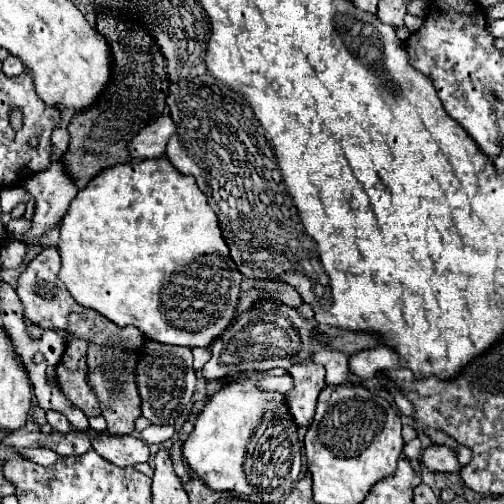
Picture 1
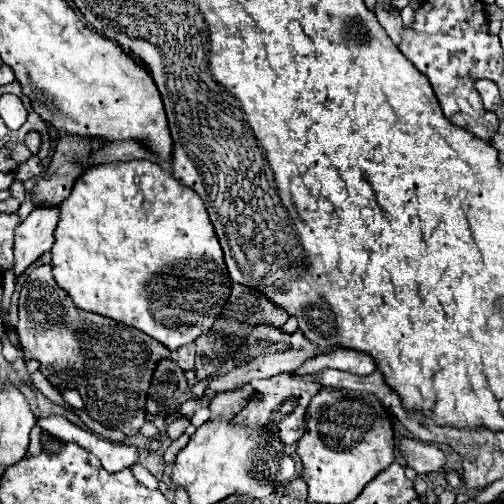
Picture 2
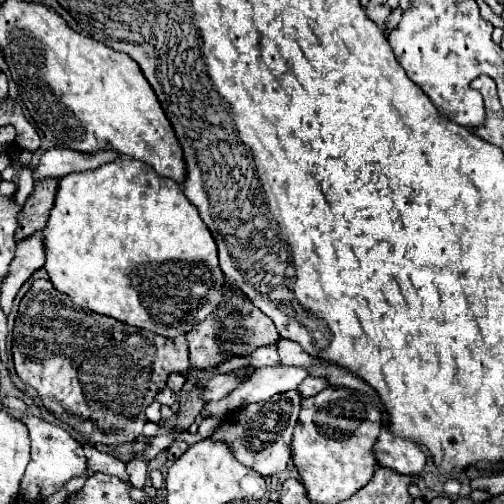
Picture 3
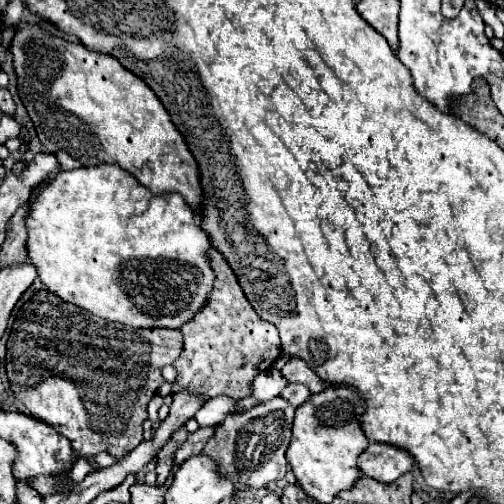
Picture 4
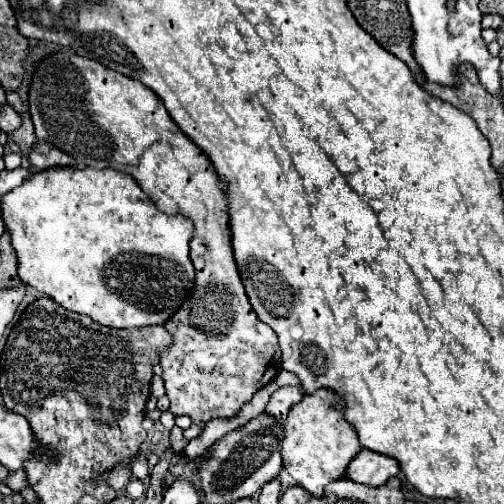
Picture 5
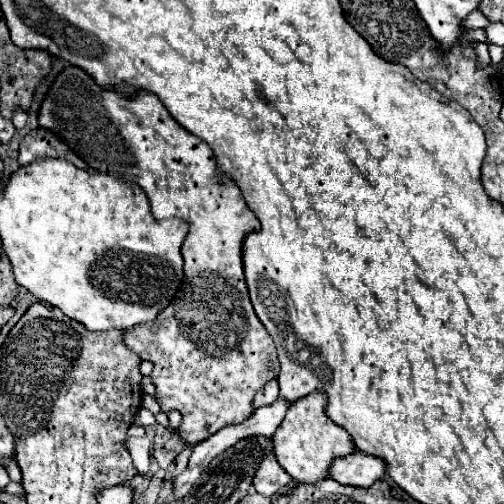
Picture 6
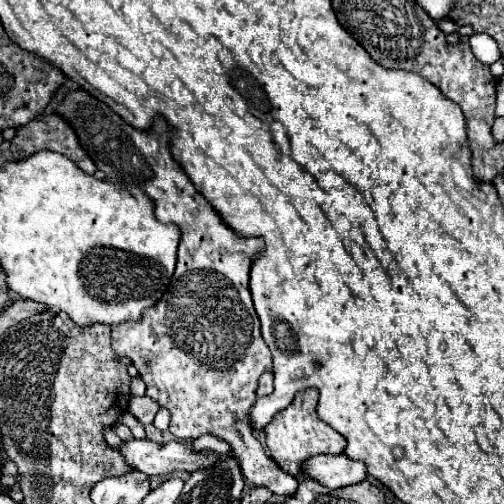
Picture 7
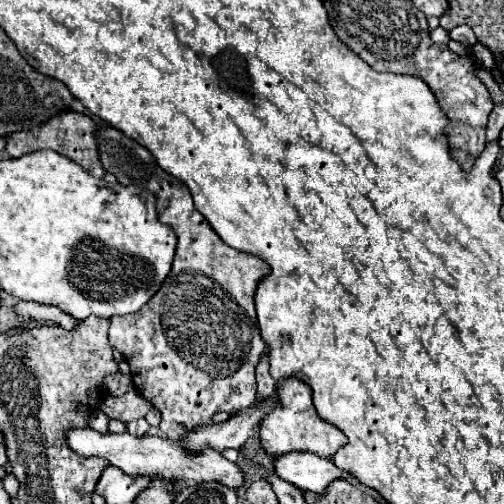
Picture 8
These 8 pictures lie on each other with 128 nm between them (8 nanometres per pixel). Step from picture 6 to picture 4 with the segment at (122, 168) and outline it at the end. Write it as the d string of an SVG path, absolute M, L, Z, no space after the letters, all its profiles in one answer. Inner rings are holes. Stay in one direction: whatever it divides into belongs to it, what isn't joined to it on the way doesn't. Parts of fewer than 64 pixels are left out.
M36 26L16 28L12 40L14 70L18 76L18 94L34 122L36 136L44 144L44 152L64 150L82 164L118 164L130 172L142 186L152 194L172 194L178 192L198 214L204 202L204 192L200 188L200 170L188 150L182 134L172 124L166 108L160 104L158 96L132 72L128 72L118 60L110 56L88 52L82 44L70 44L52 34L44 34ZM210 246L208 258L212 270L216 272L214 288L200 312L196 312L188 324L180 326L184 350L174 362L178 376L174 380L176 390L172 390L172 394L190 392L200 396L204 402L216 396L242 400L252 394L250 386L254 378L260 372L270 372L274 368L274 362L282 354L280 338L276 326L264 322L254 312L236 280L236 274L214 246Z

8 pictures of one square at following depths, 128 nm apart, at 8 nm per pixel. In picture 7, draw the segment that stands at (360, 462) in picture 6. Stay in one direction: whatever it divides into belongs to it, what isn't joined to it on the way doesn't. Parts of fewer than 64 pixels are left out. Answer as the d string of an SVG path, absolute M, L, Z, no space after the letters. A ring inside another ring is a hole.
M324 454L310 456L302 464L302 470L298 474L298 478L316 480L330 490L362 482L366 476L368 476L366 468L356 460L348 460L348 456L344 456L344 454L340 454L340 456L324 456Z

